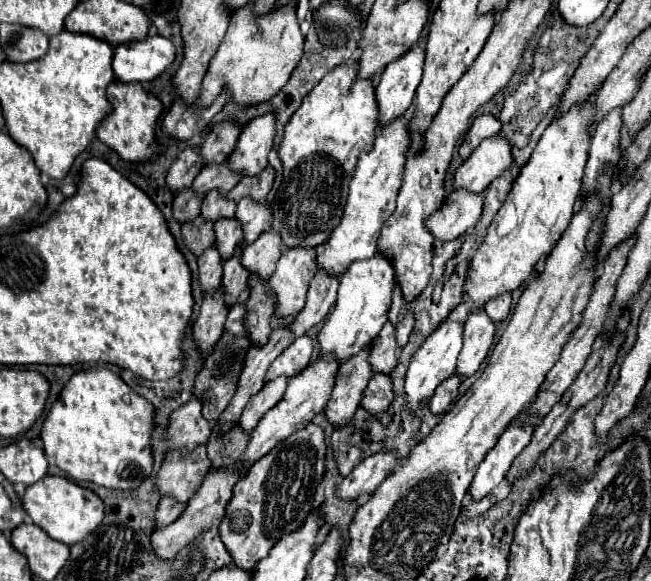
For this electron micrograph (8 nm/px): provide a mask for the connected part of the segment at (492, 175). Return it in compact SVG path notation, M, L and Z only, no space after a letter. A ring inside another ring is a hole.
M502 134L490 136L454 172L454 188L484 192L490 186L490 182L500 178L512 164L512 142Z

